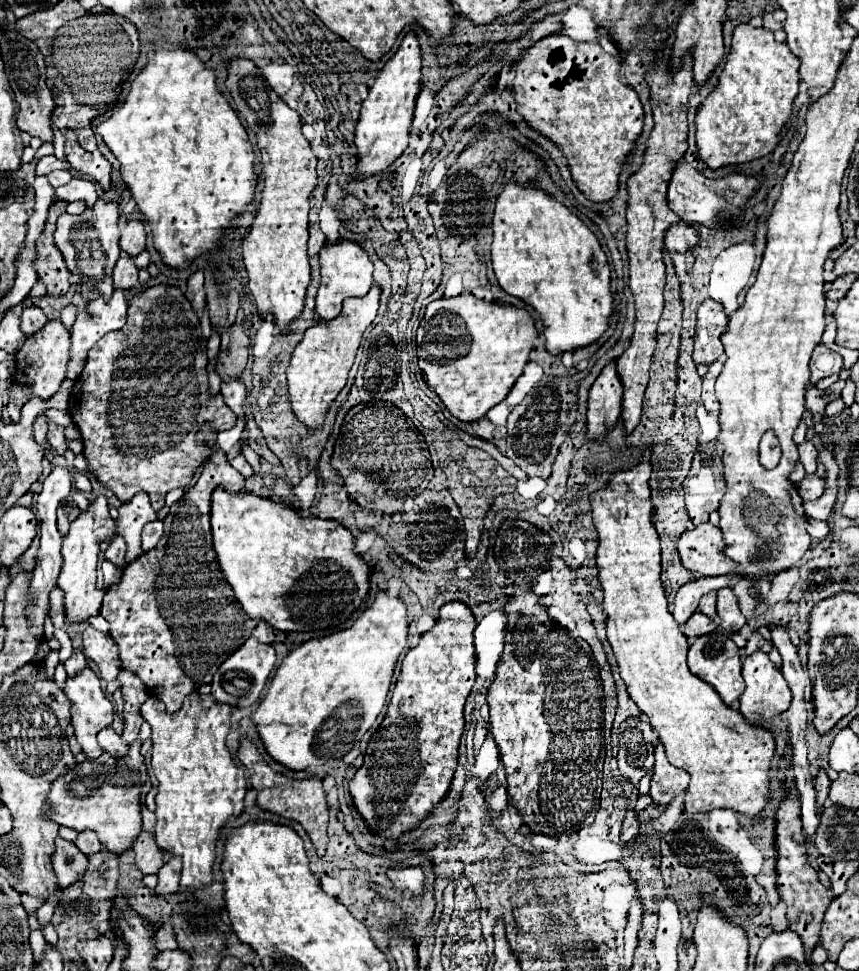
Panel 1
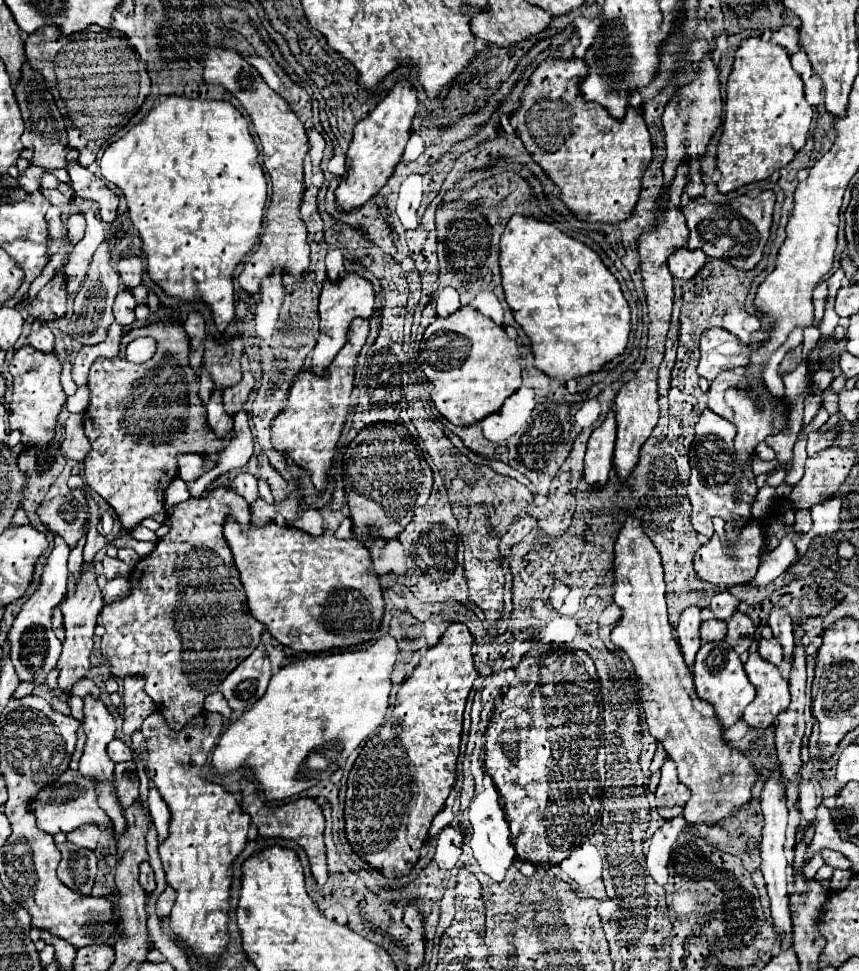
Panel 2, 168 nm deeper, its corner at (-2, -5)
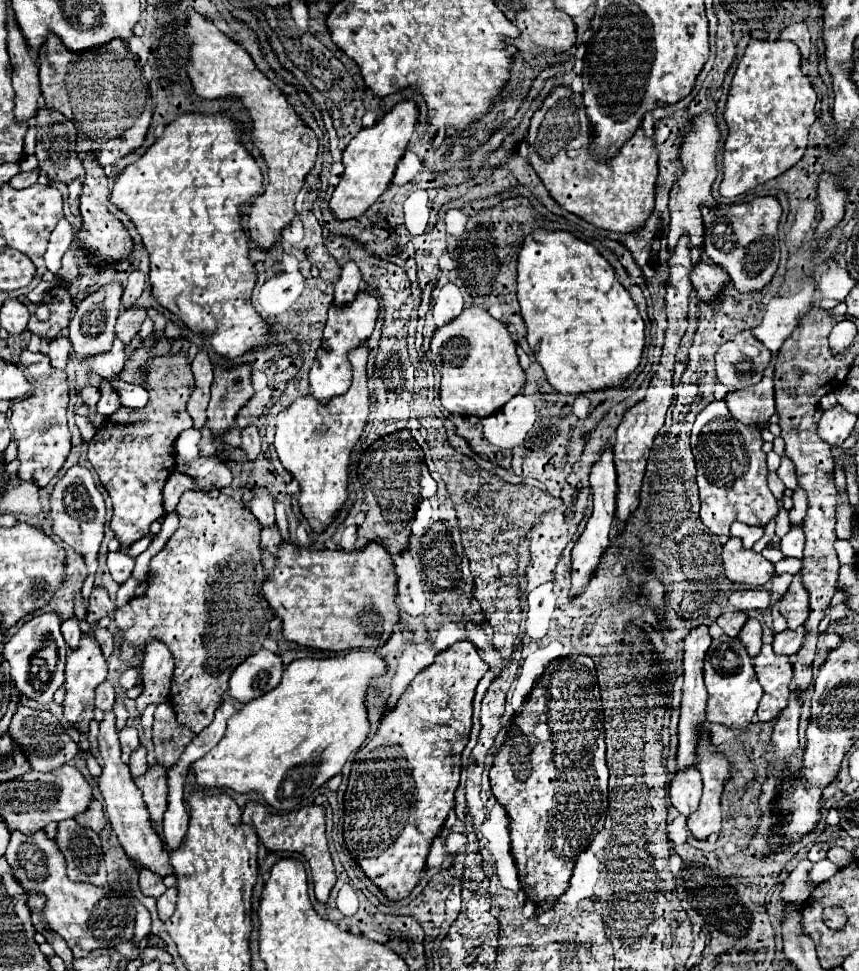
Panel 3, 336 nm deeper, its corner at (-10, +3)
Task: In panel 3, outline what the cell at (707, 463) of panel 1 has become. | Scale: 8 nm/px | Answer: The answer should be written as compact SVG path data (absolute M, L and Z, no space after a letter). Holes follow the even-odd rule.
M724 400L710 402L698 416L692 428L692 452L696 460L696 484L700 488L700 520L710 532L714 534L730 534L730 524L734 520L744 522L748 526L766 526L770 518L778 514L776 498L772 496L768 484L766 484L766 454L762 452L762 436L756 426L744 426L742 422L736 422L732 414L728 414Z

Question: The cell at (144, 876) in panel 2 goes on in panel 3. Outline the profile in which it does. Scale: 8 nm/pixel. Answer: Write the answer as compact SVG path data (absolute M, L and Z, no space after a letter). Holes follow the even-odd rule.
M140 870L140 890L146 896L158 898L158 896L162 896L166 892L166 886L162 884L160 876L152 874L150 870Z

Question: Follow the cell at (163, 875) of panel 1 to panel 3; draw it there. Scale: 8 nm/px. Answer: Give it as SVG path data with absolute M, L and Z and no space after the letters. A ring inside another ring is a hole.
M168 888L160 898L158 898L158 916L160 920L168 920L174 912L176 906L176 888Z

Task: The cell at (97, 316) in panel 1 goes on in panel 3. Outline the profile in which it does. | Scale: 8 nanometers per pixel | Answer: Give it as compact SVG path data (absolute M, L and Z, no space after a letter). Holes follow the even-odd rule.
M116 338L108 352L96 354L96 358L90 358L90 368L98 376L102 376L106 380L114 380L124 366L124 358L126 358L126 346L124 346L124 342L120 342Z

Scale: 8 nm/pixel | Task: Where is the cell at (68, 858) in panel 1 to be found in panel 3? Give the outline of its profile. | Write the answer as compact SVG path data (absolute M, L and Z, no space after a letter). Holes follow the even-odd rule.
M64 820L58 824L56 842L66 856L70 880L106 886L104 854L94 830L80 826L76 820Z

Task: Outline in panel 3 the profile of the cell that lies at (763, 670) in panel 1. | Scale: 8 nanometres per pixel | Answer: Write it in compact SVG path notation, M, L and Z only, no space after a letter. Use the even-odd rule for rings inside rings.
M764 644L760 654L754 658L754 670L758 682L764 688L764 696L756 710L758 720L770 722L778 718L780 710L788 704L790 682L792 682L792 662L788 656L778 656L772 652L770 644Z

